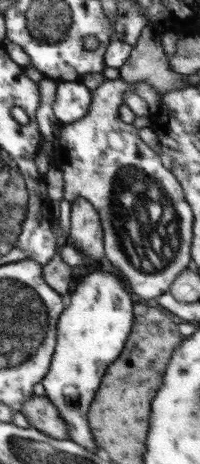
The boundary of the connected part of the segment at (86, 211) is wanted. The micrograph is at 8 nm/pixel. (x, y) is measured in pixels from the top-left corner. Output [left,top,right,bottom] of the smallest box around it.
[69,198,106,260]

